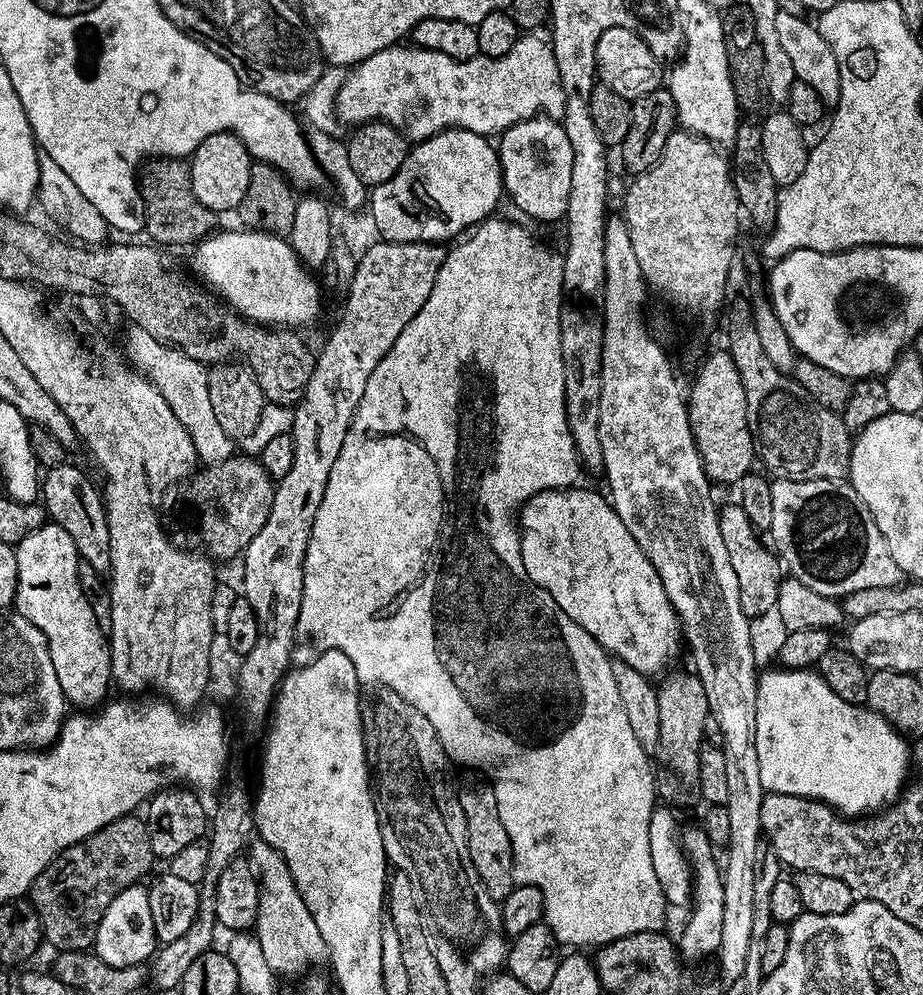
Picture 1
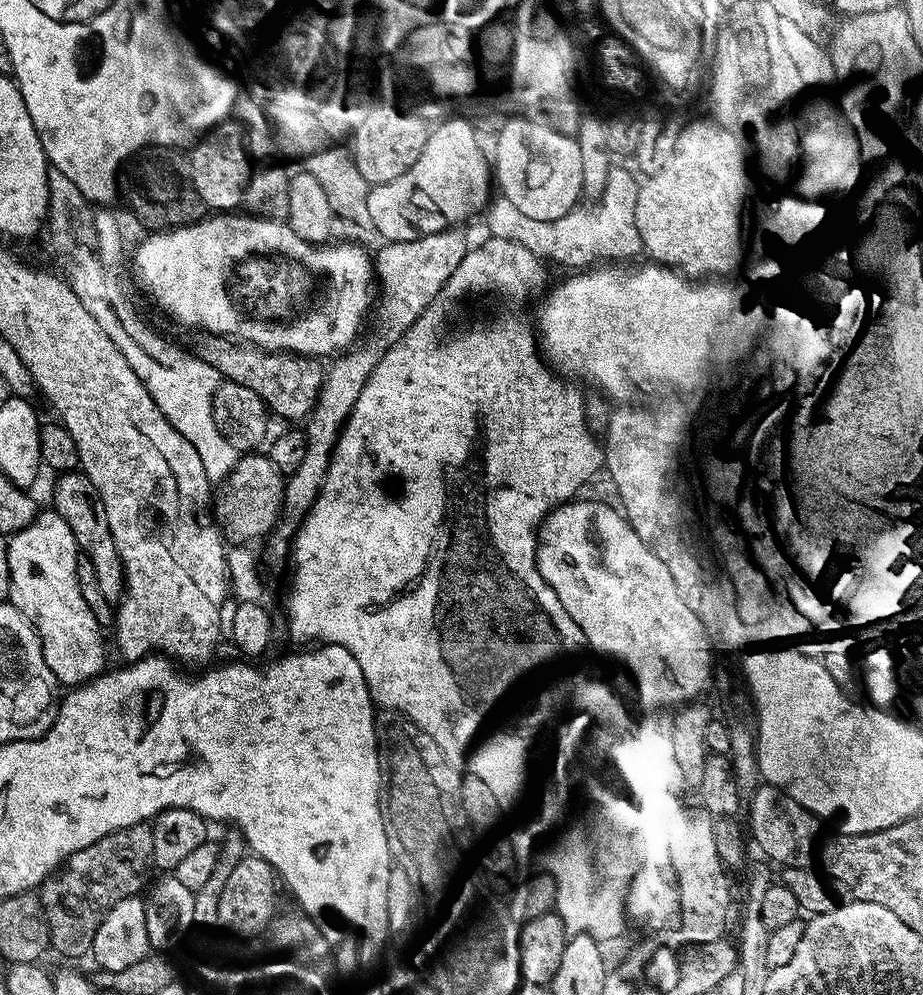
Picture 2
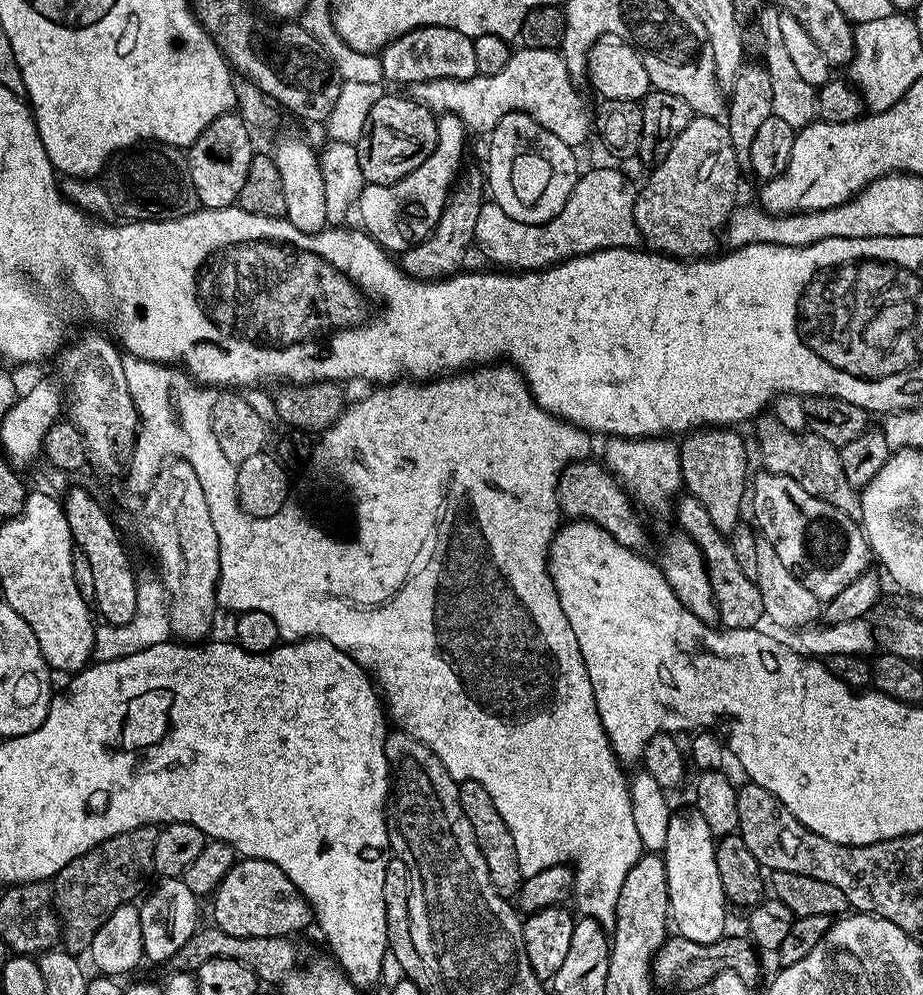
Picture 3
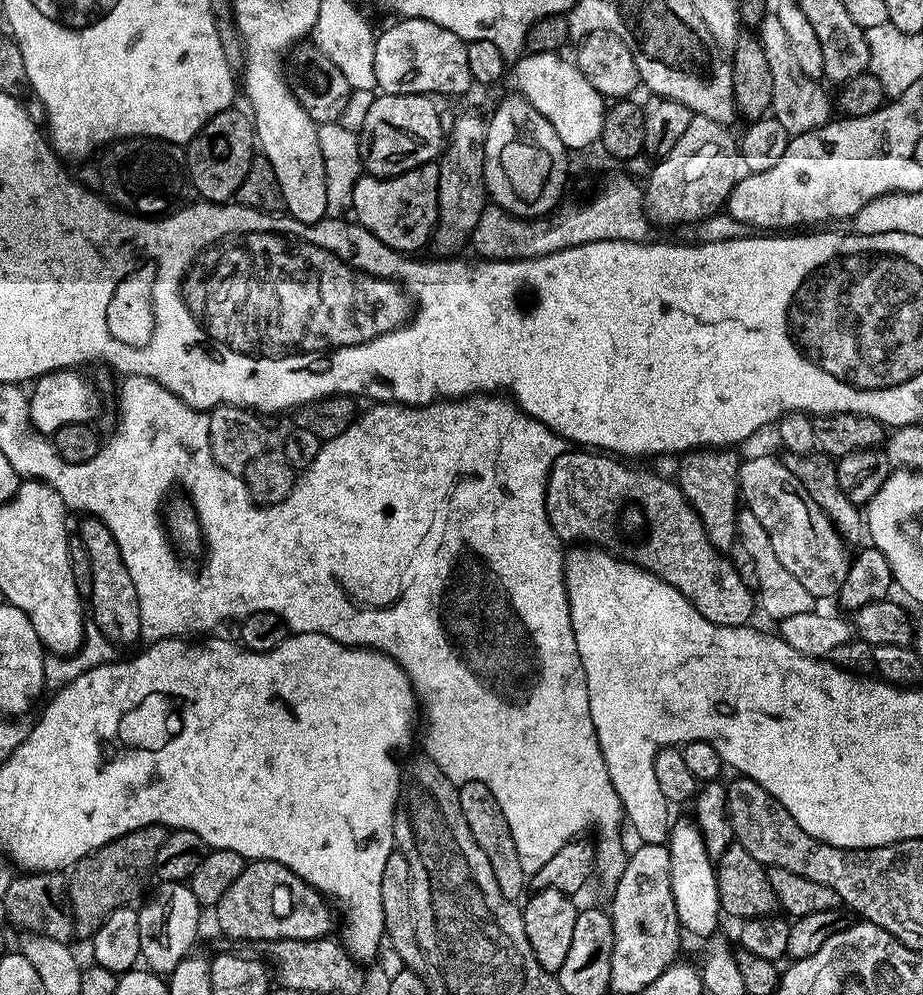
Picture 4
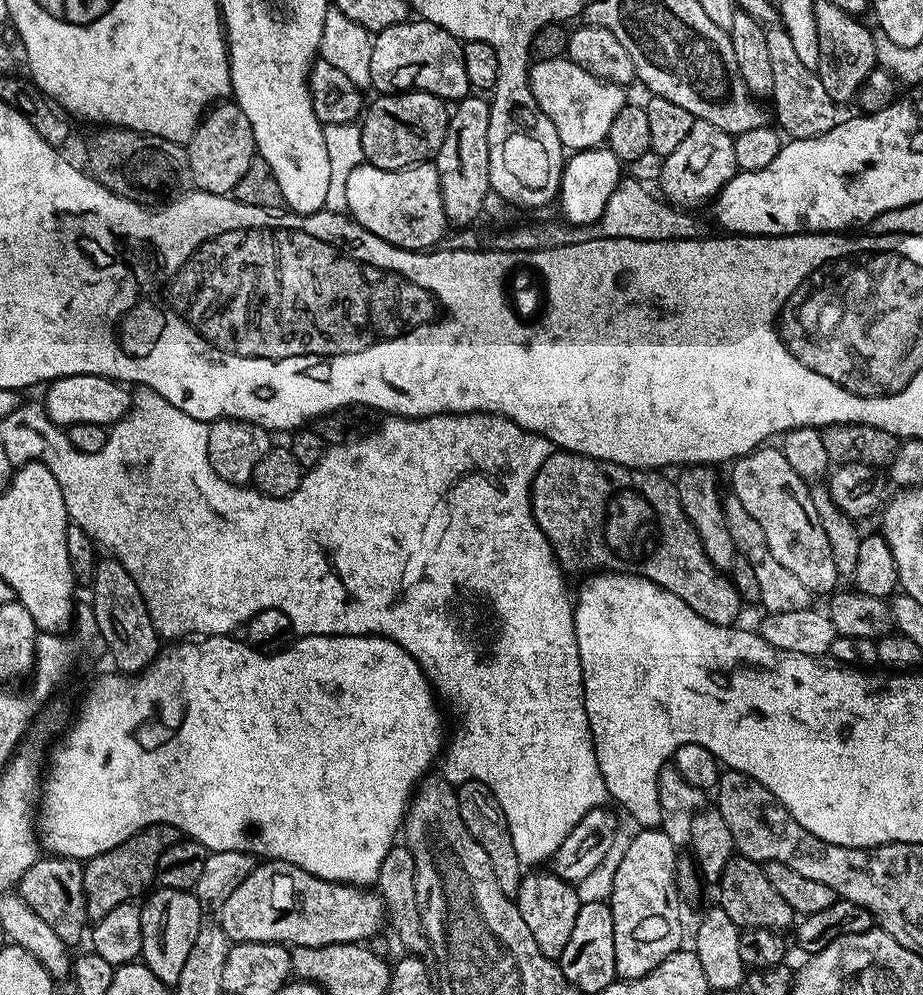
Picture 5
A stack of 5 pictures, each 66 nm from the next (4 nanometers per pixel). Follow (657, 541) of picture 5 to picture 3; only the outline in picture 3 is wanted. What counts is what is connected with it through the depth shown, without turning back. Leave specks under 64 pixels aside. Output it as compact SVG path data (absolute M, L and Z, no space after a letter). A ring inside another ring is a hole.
M586 459L576 464L569 464L560 475L559 511L572 520L592 520L601 528L605 528L620 544L625 544L633 550L643 549L643 544L648 540L648 532L644 529L643 522L636 517L637 505L623 484L603 463L592 463L591 459ZM684 494L675 501L674 513L676 520L684 535L700 547L704 556L704 563L708 566L708 577L714 590L716 599L716 615L719 623L725 629L729 628L755 628L765 619L764 607L762 606L762 594L754 580L746 578L738 561L734 556L734 550L729 544L729 537L710 522L710 514L706 514L706 506L698 502L698 498Z

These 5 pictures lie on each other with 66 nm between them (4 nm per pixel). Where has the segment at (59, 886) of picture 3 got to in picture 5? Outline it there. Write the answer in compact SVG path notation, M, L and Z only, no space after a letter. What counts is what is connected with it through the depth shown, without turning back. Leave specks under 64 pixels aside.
M151 824L126 838L126 842L114 846L114 850L106 850L87 861L84 864L84 897L89 921L101 920L110 914L110 910L114 910L114 906L135 901L135 896L143 897L153 887L158 858L162 858L162 854L166 854L166 850L170 850L177 839L174 826Z

